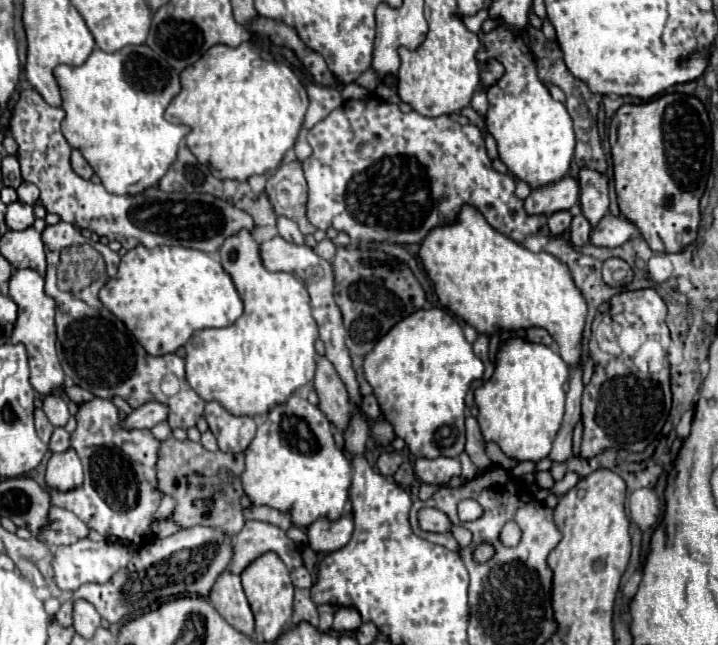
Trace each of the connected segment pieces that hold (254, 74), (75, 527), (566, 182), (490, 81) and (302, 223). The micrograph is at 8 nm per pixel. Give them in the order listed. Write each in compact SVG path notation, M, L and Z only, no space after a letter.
M242 42L238 48L212 46L200 62L188 66L180 74L182 90L170 102L166 118L170 122L186 124L192 132L186 136L186 144L200 162L216 168L222 178L246 182L254 174L266 174L280 166L284 154L296 144L296 138L304 126L308 110L308 94L302 78L290 68L290 64L274 60L274 56L262 52L252 42Z
M52 506L50 518L52 518L52 526L48 526L48 530L44 530L38 538L46 538L54 544L72 544L90 534L90 528L66 508Z
M566 176L556 186L548 186L548 190L532 190L524 200L524 210L528 216L550 216L560 210L570 210L578 202L578 196L578 182Z
M488 58L486 62L480 62L480 80L484 88L494 86L504 76L504 66L496 58Z
M300 162L282 164L266 184L266 194L278 216L294 220L302 234L314 234L316 228L306 220L306 180Z

